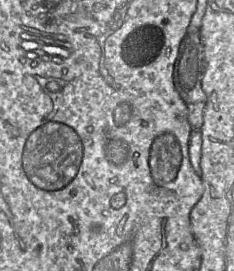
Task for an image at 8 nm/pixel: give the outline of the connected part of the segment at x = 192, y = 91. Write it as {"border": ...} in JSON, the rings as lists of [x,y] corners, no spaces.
{"border":[[[186,33],[173,67],[175,89],[186,104],[206,103],[202,87],[205,74],[205,51],[201,33]]]}

